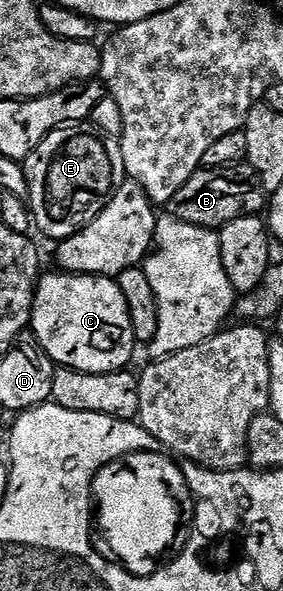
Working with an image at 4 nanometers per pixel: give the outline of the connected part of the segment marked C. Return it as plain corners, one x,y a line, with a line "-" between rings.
75,273
55,274
45,274
36,284
30,324
31,334
36,334
33,335
35,342
40,344
53,363
69,367
72,371
110,373
125,370
132,359
132,347
135,348
137,342
130,325
130,309
126,309
126,297
122,297
122,289
115,278

